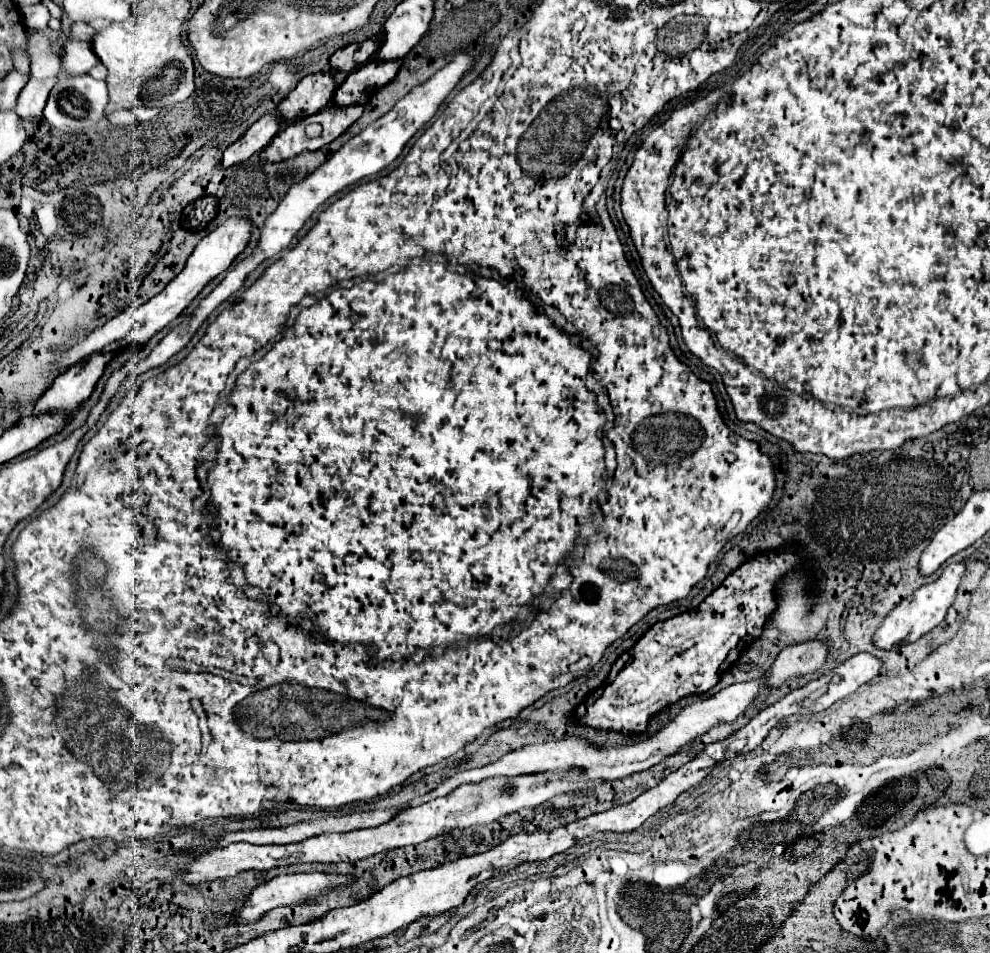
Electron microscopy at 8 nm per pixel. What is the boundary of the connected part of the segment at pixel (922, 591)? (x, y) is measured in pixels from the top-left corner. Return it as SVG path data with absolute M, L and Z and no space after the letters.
M961 560L961 562L951 562L943 574L931 582L931 584L925 584L921 586L915 594L907 596L903 600L903 604L899 604L879 626L879 630L875 632L873 636L873 642L883 648L883 650L891 650L899 644L905 644L905 642L915 642L919 640L921 636L925 636L927 632L931 632L935 626L939 626L943 620L945 620L945 614L947 610L951 608L951 604L955 602L955 596L957 596L957 586L961 584L961 580L965 578L967 574L967 560Z

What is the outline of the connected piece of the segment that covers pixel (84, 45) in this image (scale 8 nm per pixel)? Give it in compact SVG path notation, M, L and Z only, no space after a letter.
M69 40L63 46L63 50L65 50L63 60L61 60L61 72L63 74L69 74L69 76L87 74L99 62L99 58L91 50L91 44L89 42Z

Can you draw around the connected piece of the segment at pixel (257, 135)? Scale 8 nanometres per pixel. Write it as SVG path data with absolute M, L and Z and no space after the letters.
M273 112L259 118L237 142L233 142L231 146L225 148L223 158L219 160L217 168L227 170L231 166L237 166L237 164L249 160L253 154L257 154L271 142L271 138L277 134L277 130L279 130L279 118Z

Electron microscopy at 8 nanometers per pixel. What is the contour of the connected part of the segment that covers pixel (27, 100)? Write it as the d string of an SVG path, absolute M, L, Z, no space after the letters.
M51 76L51 78L45 78L45 80L29 78L29 82L25 84L25 88L21 90L21 94L17 98L17 106L15 106L17 114L23 120L39 118L43 108L45 108L47 96L49 96L49 92L51 92L51 88L55 86L57 80L59 80L59 76Z

